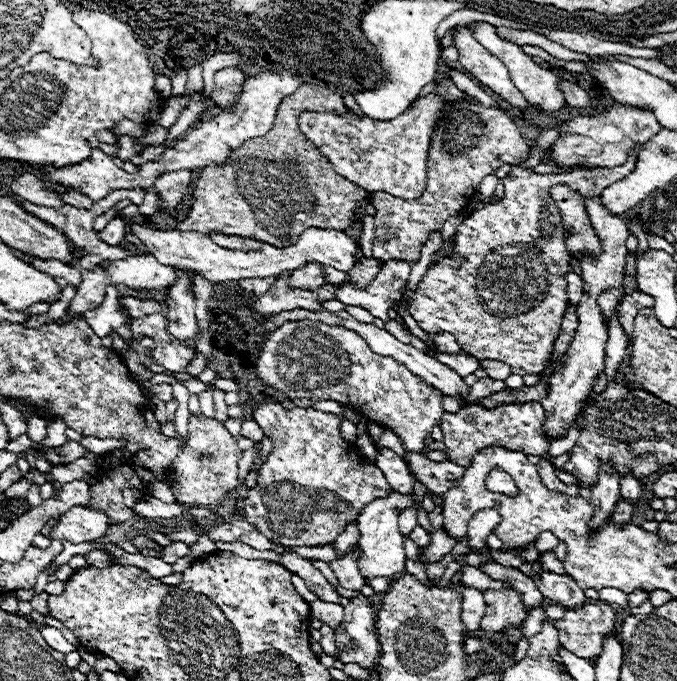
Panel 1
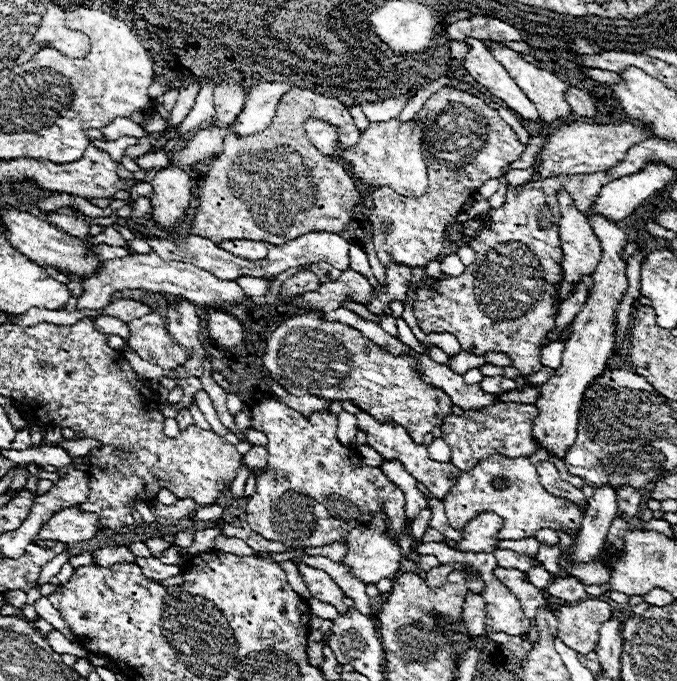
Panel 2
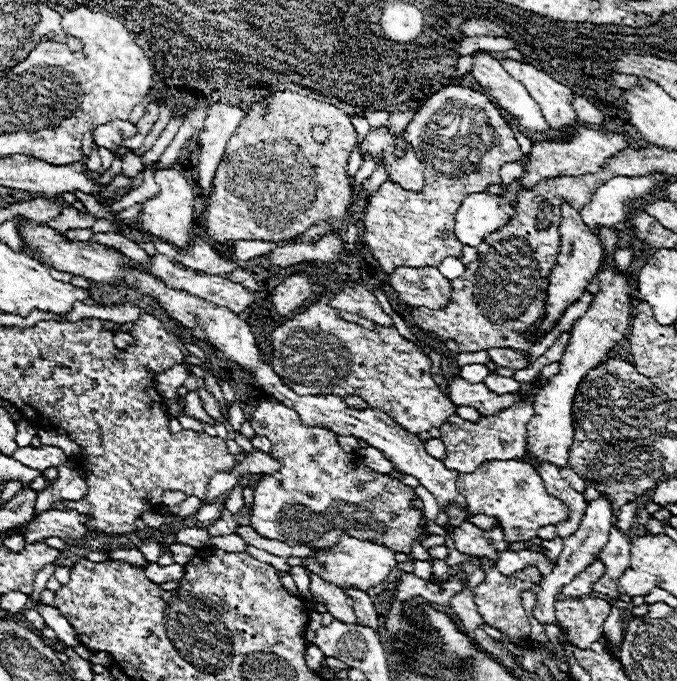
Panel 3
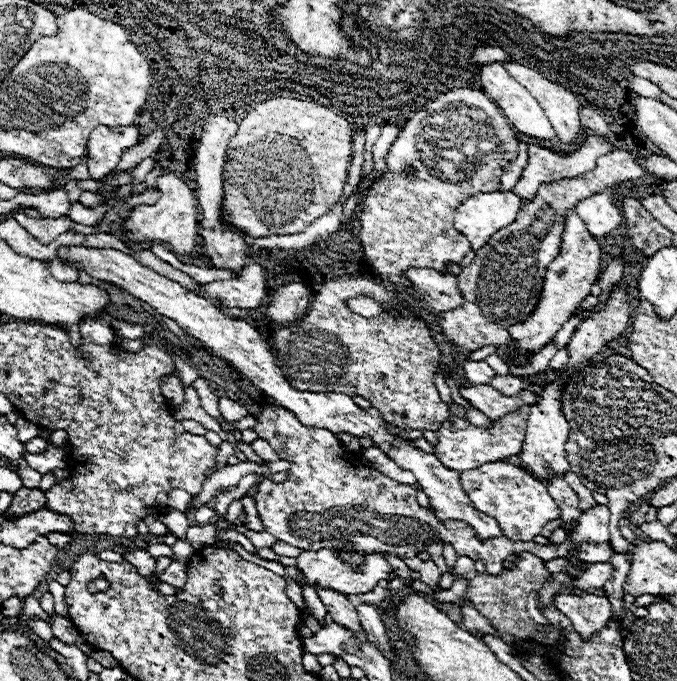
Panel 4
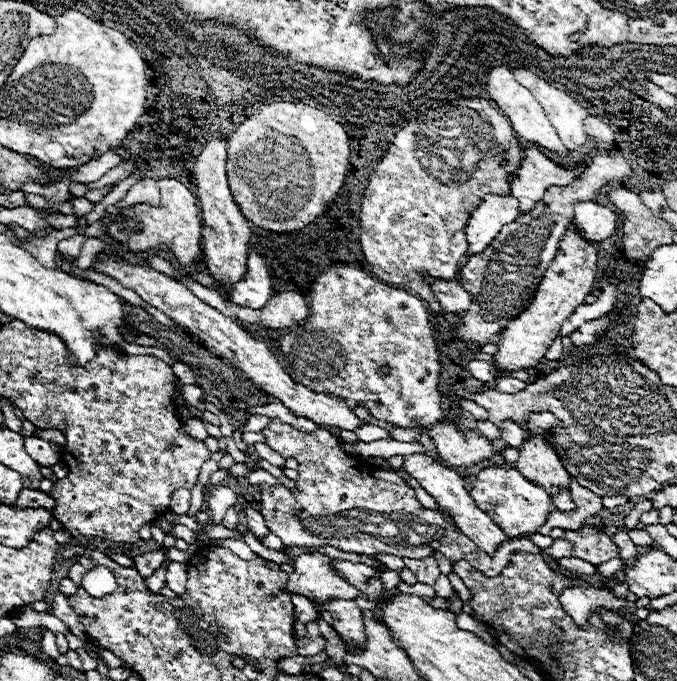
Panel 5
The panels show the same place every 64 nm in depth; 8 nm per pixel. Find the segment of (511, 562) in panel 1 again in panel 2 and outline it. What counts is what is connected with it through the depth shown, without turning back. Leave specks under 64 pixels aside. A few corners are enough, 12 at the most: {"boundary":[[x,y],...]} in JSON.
{"boundary":[[494,550],[498,566],[528,572],[538,560],[512,550]]}

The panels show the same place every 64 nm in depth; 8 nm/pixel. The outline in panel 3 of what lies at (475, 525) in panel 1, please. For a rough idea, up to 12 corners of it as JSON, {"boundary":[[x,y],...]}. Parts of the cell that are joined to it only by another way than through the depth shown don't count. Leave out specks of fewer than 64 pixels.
{"boundary":[[498,520],[492,530],[464,522],[448,536],[458,552],[492,562],[508,550]]}

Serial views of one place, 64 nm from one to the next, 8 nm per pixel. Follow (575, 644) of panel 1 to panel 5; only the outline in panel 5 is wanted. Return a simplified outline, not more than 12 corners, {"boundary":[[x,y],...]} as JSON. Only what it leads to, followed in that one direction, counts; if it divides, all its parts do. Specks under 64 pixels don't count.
{"boundary":[[628,586],[566,588],[562,608],[582,628],[598,610],[618,610]]}

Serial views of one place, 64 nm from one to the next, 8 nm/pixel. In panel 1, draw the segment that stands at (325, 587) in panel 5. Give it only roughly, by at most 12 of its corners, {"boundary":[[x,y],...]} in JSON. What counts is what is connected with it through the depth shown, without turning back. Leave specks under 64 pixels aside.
{"boundary":[[400,492],[364,506],[358,516],[362,574],[404,572],[398,516],[412,506]]}

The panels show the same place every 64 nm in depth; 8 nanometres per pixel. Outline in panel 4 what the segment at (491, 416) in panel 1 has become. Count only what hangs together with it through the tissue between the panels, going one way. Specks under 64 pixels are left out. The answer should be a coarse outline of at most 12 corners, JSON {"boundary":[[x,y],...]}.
{"boundary":[[530,406],[490,428],[456,417],[437,430],[436,456],[474,470],[522,452]]}

